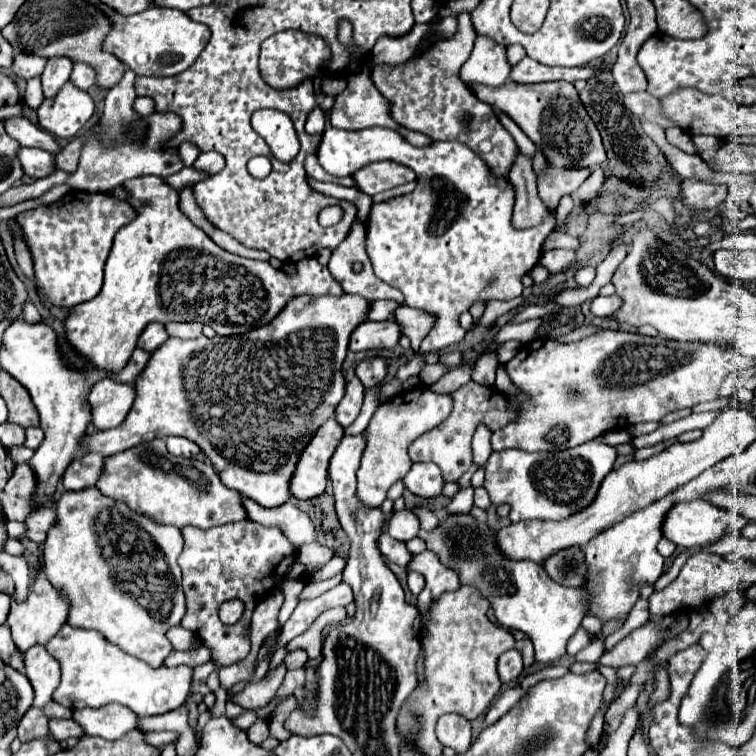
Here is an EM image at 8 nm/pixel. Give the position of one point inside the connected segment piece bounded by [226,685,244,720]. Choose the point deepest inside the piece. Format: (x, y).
(232, 711)

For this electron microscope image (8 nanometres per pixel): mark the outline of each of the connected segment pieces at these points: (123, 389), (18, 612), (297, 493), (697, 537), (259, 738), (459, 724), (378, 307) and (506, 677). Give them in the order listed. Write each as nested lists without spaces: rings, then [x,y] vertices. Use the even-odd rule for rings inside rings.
[[[100,379],[88,397],[92,407],[92,425],[96,429],[112,429],[118,427],[132,403],[134,403],[134,385],[116,383],[112,379]]]
[[[38,569],[38,579],[34,581],[34,585],[30,589],[28,599],[24,603],[20,603],[20,605],[14,603],[10,607],[10,613],[8,613],[6,623],[8,623],[8,627],[12,631],[12,641],[14,641],[16,649],[20,653],[26,653],[34,645],[46,645],[46,641],[50,641],[58,633],[58,629],[66,623],[66,617],[68,617],[66,601],[50,585],[50,581],[46,579],[44,571]]]
[[[330,417],[304,447],[296,469],[290,477],[290,493],[298,499],[318,497],[328,479],[328,459],[334,453],[338,441],[344,437],[344,429]]]
[[[702,499],[698,501],[684,501],[684,503],[678,503],[674,505],[666,517],[664,517],[664,523],[662,523],[662,533],[668,541],[672,541],[674,545],[678,547],[694,547],[694,545],[702,545],[702,543],[714,543],[718,541],[722,535],[726,533],[740,533],[742,527],[748,523],[748,519],[744,519],[740,513],[736,511],[728,511],[728,509],[720,509],[720,507],[714,507]]]
[[[256,721],[256,723],[246,731],[246,735],[248,735],[248,741],[250,741],[250,743],[260,745],[260,743],[268,737],[268,723],[266,723],[266,721]]]
[[[456,713],[442,715],[436,723],[436,735],[444,747],[452,747],[458,755],[466,753],[470,747],[470,741],[472,741],[470,721]]]
[[[374,301],[368,313],[370,321],[386,321],[394,315],[394,311],[400,307],[400,303],[396,301]]]
[[[506,651],[500,655],[498,659],[498,677],[502,681],[502,685],[512,683],[516,679],[520,679],[524,667],[522,667],[522,657],[518,651]]]

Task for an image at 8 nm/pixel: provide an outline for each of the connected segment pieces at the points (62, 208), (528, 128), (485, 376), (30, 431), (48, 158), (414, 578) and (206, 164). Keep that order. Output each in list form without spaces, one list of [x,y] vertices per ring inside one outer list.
[[[84,191],[82,199],[78,199],[78,193],[68,193],[57,202],[22,212],[16,216],[16,219],[22,227],[30,255],[32,255],[38,291],[44,295],[44,299],[50,305],[70,309],[70,307],[90,301],[92,297],[98,295],[98,291],[102,287],[104,263],[108,259],[114,235],[120,227],[124,227],[136,219],[136,209],[130,203],[120,201],[108,193],[86,193]]]
[[[566,81],[538,83],[538,85],[514,85],[506,83],[498,89],[486,89],[474,85],[474,93],[480,101],[504,111],[518,127],[530,137],[530,141],[544,153],[546,161],[556,169],[594,169],[606,161],[602,137],[582,107],[574,85]]]
[[[496,351],[484,353],[484,355],[476,361],[472,381],[480,383],[480,385],[492,387],[492,385],[494,385],[494,377],[496,377],[496,367],[498,367],[498,363],[500,363],[500,361],[498,361],[498,353],[496,353]]]
[[[28,427],[25,430],[25,436],[24,445],[36,450],[36,447],[38,447],[44,439],[44,432],[40,427]]]
[[[20,147],[18,149],[18,161],[20,161],[24,173],[34,177],[34,179],[46,177],[50,171],[56,169],[54,155],[50,155],[44,149],[36,149],[36,147]]]
[[[416,571],[408,573],[408,589],[410,589],[414,595],[418,595],[418,593],[424,589],[424,577],[422,577],[420,573],[416,573]]]
[[[208,151],[208,153],[200,153],[200,157],[194,161],[194,169],[202,171],[206,175],[216,175],[224,169],[224,157],[216,151]]]

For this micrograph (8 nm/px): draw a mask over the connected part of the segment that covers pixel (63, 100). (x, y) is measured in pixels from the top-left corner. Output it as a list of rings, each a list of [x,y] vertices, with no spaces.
[[[68,81],[60,89],[58,97],[44,99],[36,113],[44,131],[56,135],[58,139],[72,139],[72,135],[80,135],[94,115],[94,103],[86,91],[76,89]]]

